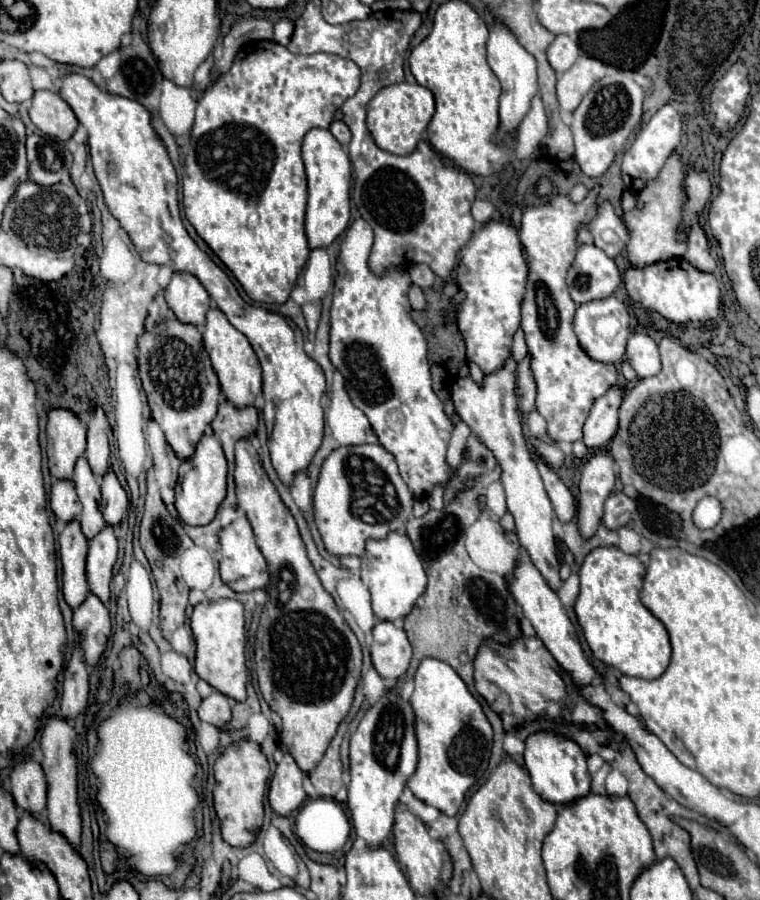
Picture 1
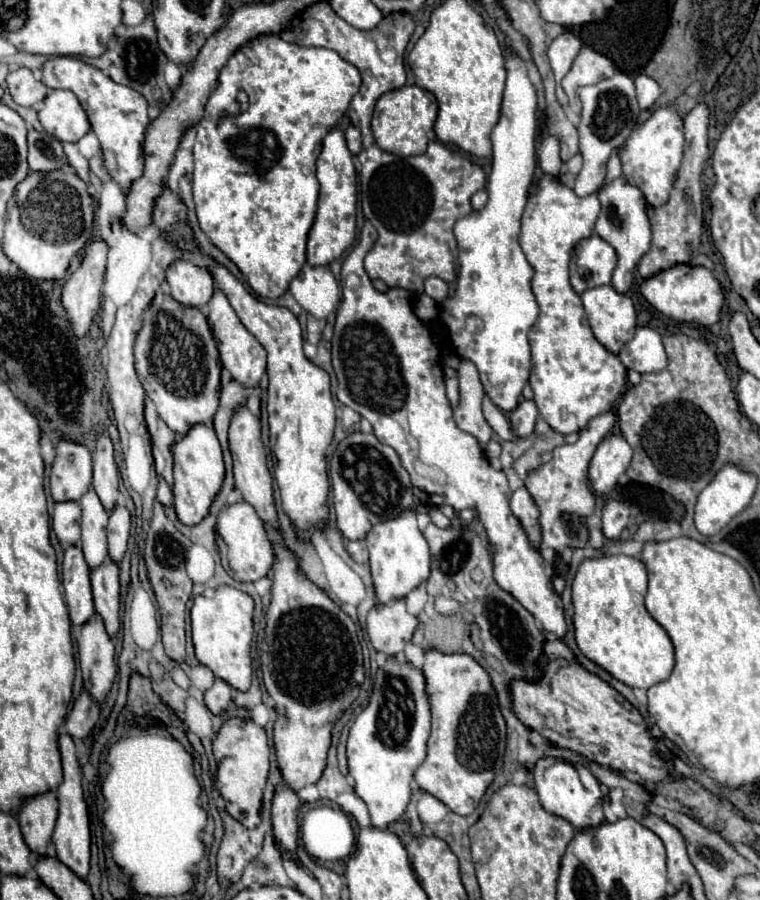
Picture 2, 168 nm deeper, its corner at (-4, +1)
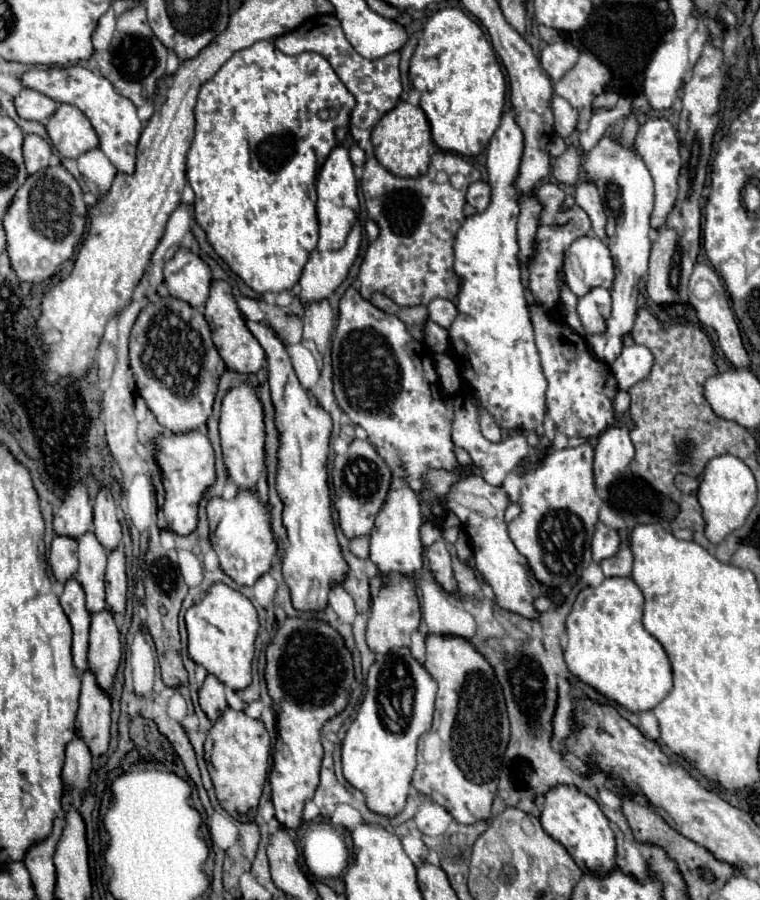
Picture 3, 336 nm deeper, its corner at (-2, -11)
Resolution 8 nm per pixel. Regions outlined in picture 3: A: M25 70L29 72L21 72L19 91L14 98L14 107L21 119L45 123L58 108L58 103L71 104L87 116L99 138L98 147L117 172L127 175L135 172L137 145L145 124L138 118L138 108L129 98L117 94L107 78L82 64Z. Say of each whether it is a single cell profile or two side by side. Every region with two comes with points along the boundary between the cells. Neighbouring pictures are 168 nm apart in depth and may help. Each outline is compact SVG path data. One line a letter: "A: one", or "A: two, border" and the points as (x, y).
A: two, border (20, 86), (36, 89), (51, 97), (57, 103)

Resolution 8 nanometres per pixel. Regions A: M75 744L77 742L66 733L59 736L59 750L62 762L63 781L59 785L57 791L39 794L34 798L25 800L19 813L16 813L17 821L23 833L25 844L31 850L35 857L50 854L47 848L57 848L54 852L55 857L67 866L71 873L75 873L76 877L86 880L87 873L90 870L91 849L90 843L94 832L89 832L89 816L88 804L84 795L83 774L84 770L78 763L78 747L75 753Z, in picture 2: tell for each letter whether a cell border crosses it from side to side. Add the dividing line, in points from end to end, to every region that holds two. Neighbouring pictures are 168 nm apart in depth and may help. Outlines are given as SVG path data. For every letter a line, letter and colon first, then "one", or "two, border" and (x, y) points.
A: two, border (56, 791), (58, 816), (51, 835), (50, 845), (52, 847)

